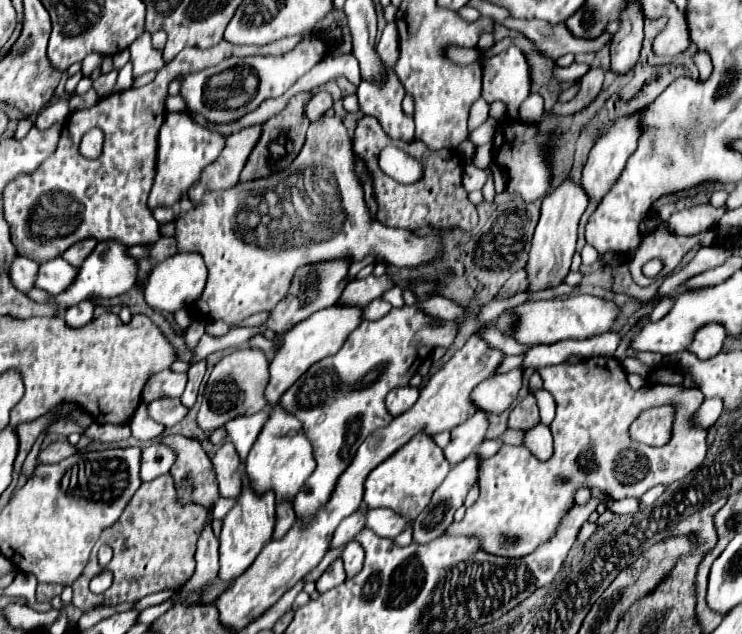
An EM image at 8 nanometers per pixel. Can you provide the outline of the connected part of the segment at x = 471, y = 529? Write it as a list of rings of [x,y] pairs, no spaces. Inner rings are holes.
[[[591,356],[577,364],[543,366],[539,368],[539,374],[543,378],[543,388],[551,392],[551,396],[557,400],[557,416],[553,420],[553,440],[555,440],[553,458],[547,462],[541,462],[523,446],[503,444],[499,454],[495,454],[493,458],[487,458],[481,464],[481,476],[479,476],[481,494],[477,502],[467,510],[461,522],[457,524],[453,522],[449,526],[449,534],[481,538],[485,552],[505,556],[505,558],[523,558],[531,554],[539,544],[549,540],[563,518],[563,504],[571,504],[563,500],[573,498],[579,486],[583,488],[597,486],[599,490],[613,494],[615,500],[641,498],[647,490],[651,490],[657,484],[669,486],[671,482],[685,478],[691,470],[695,470],[703,462],[707,452],[707,430],[691,424],[695,412],[705,400],[701,390],[683,390],[683,388],[677,390],[669,386],[653,386],[647,392],[643,390],[637,392],[629,386],[623,364],[613,356]],[[661,404],[673,404],[677,408],[673,436],[669,444],[661,448],[651,448],[651,446],[633,442],[629,436],[631,422],[645,408],[661,406]]]

